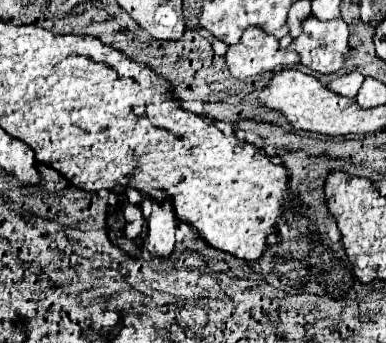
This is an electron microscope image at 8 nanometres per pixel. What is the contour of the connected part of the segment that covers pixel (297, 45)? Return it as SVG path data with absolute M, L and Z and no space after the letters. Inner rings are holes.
M310 16L302 26L302 36L290 44L290 50L300 54L302 64L320 74L342 70L350 52L346 22L342 18L322 22L316 16Z

